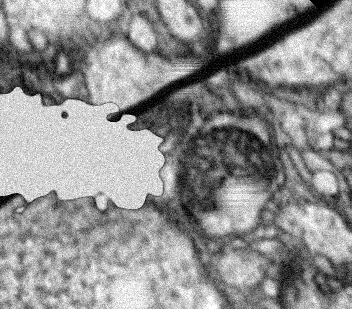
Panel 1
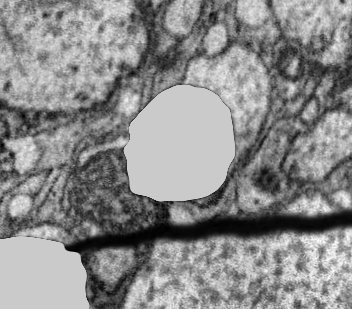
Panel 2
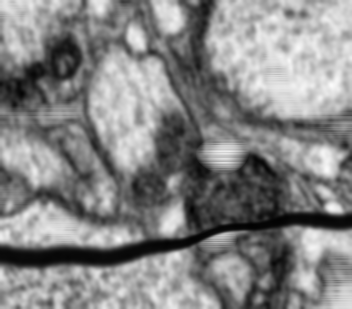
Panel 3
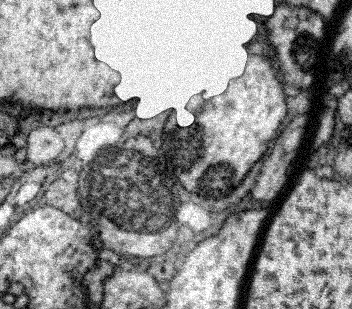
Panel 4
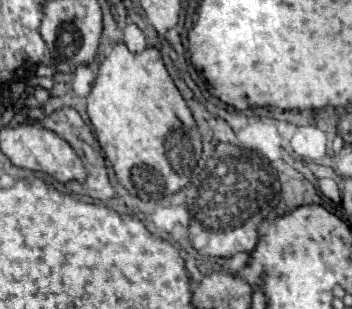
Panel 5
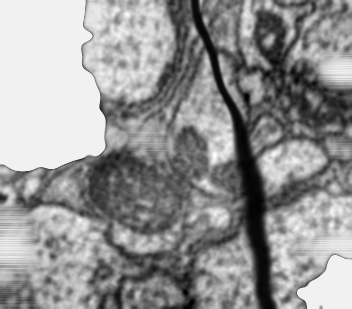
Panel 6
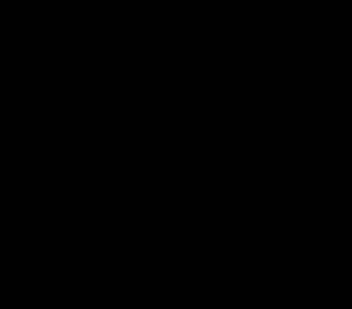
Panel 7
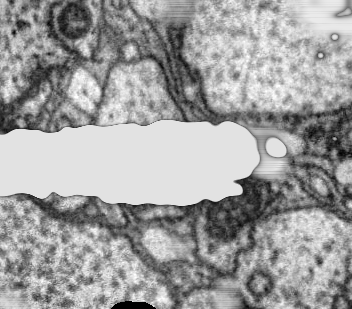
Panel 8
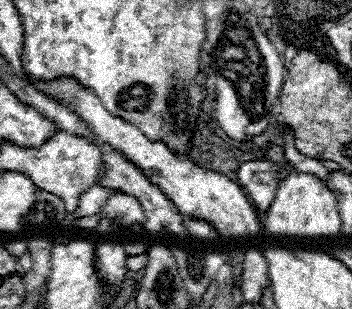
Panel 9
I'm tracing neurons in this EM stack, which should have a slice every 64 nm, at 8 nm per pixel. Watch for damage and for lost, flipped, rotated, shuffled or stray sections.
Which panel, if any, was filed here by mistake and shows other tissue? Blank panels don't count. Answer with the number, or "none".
9

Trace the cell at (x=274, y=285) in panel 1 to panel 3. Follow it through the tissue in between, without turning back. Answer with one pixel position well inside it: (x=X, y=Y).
(x=266, y=282)

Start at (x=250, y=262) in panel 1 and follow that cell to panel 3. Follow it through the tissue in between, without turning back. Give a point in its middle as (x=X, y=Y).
(x=235, y=278)

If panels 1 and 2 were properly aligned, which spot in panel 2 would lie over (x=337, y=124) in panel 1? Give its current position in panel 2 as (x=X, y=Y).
(x=8, y=146)

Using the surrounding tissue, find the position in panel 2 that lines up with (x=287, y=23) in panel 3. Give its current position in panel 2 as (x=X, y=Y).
(x=66, y=24)

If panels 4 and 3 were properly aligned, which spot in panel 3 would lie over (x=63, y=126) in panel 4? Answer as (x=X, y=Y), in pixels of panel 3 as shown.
(x=298, y=142)

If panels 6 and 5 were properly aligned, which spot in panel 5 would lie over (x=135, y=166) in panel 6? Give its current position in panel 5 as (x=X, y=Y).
(x=231, y=170)

